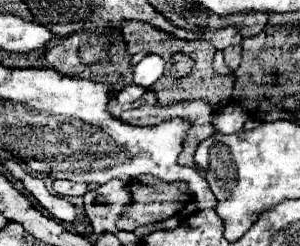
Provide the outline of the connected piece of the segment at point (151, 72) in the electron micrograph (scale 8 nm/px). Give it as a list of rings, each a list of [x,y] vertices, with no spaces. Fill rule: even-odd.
[[[150,54],[150,56],[144,56],[136,68],[134,68],[134,84],[136,86],[142,86],[142,88],[150,88],[162,74],[164,74],[164,58],[158,58],[156,54]]]

